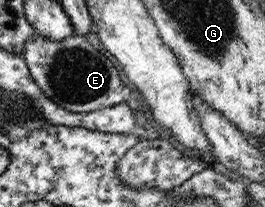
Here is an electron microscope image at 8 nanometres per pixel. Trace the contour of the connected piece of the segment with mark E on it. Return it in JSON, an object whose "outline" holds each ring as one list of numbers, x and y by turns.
{"outline":[[74,31,57,42,35,33,23,45,22,58,41,92,51,102,72,113,93,112,106,106,125,103,131,94,131,90,121,83,115,62,100,54]]}

